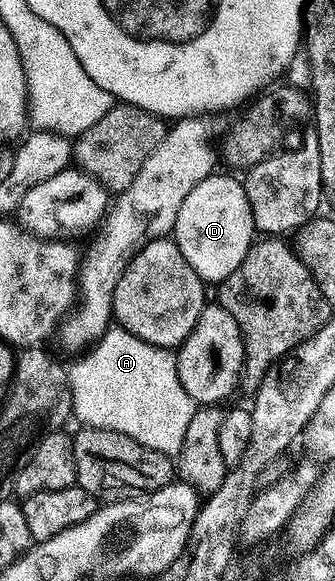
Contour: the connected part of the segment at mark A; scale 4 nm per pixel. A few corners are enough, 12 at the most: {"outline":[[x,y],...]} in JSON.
{"outline":[[112,325],[69,367],[74,418],[178,456],[175,355]]}

